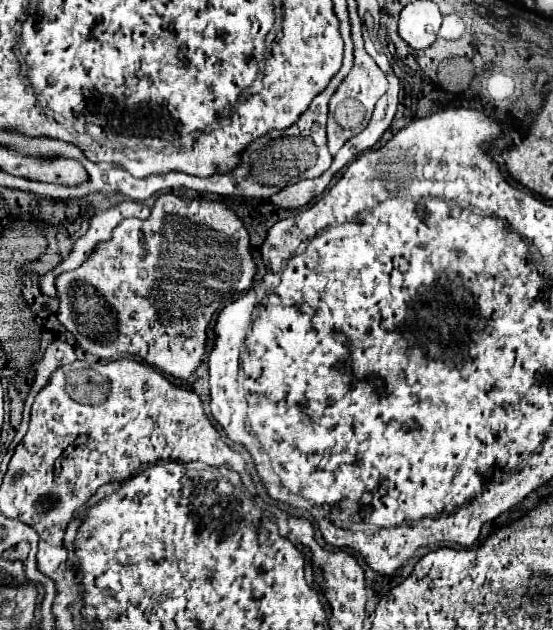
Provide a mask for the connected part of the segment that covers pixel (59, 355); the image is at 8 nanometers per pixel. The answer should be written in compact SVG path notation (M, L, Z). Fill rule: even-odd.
M54 341L44 357L36 363L36 377L34 377L34 383L32 383L32 389L30 389L30 395L26 399L26 405L24 405L24 419L28 419L28 413L30 413L30 405L34 401L34 397L38 395L38 391L42 391L42 387L46 387L46 383L50 381L50 375L62 367L62 365L70 365L76 361L76 353L74 349L64 343L64 341Z

